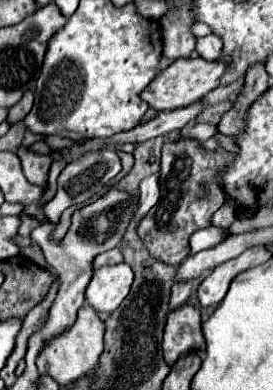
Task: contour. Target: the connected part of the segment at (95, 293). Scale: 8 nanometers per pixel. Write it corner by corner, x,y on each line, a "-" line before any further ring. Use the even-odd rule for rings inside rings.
127,264
103,266
95,270
89,286
87,286
87,304
91,304
97,312
113,312
129,294
133,284
133,270

